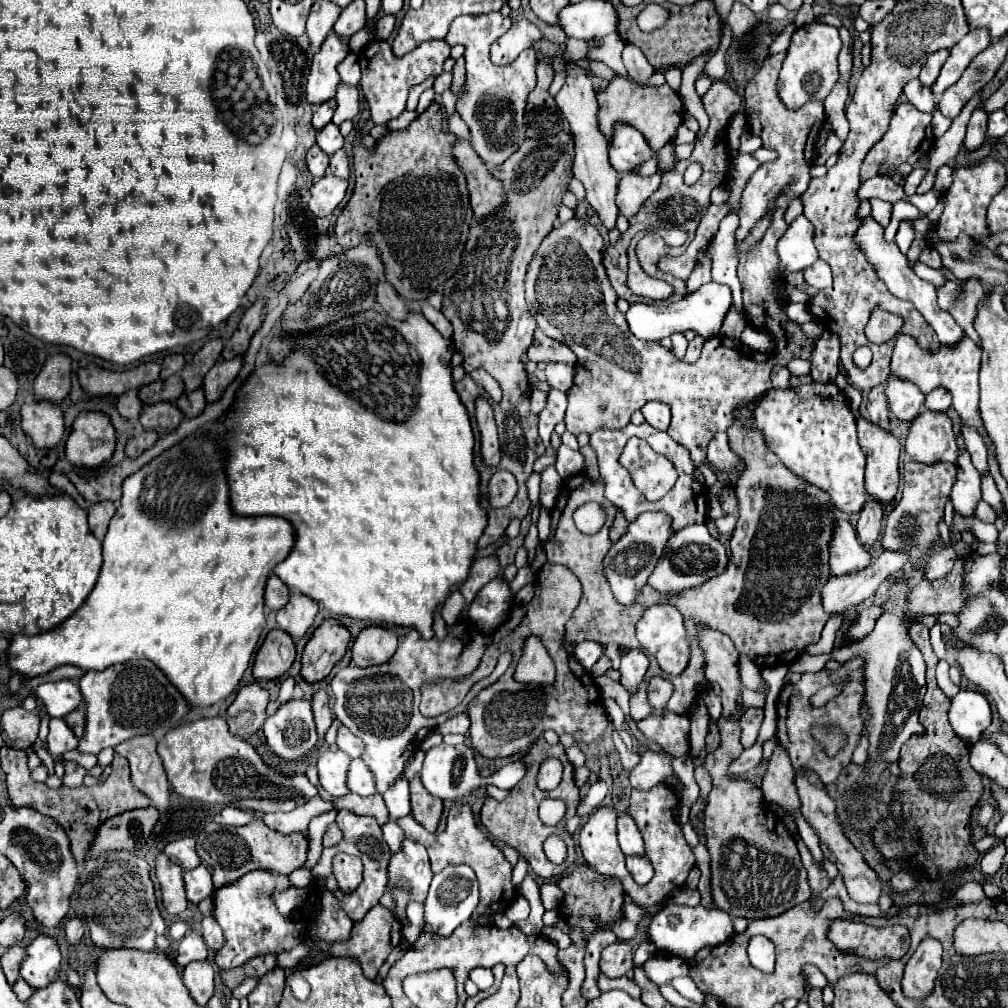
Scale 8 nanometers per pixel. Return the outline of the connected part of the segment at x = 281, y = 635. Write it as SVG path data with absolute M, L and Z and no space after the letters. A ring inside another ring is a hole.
M273 629L267 633L265 641L261 643L255 663L253 675L255 679L277 679L281 677L295 659L295 643L289 633L283 629Z

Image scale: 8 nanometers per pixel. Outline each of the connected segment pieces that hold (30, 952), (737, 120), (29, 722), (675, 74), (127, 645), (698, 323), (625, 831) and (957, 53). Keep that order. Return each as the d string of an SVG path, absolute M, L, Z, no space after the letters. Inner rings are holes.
M41 933L27 945L27 957L21 963L21 977L33 989L41 989L59 977L59 967L61 953L55 937Z
M735 115L733 119L731 119L731 123L729 123L729 139L731 139L731 147L737 151L737 147L739 147L739 135L743 133L743 127L745 127L745 123L747 123L747 119L745 119L745 115Z
M13 707L1 715L1 729L13 749L29 749L39 733L39 717L23 707Z
M669 67L669 69L665 69L665 79L667 79L667 83L669 83L675 91L681 89L681 69L679 69L679 67Z
M195 433L125 479L121 505L103 539L103 567L85 605L57 629L13 637L7 649L7 667L17 675L39 677L61 665L101 671L129 659L149 659L177 685L191 709L227 699L257 647L265 625L263 587L273 567L291 551L293 527L281 517L237 517L231 513L221 461L217 447Z
M707 283L703 287L699 287L693 295L683 297L681 301L661 307L661 305L631 305L629 311L625 313L625 319L629 323L631 333L637 339L643 341L661 341L673 333L685 333L685 331L695 331L697 335L701 335L703 339L709 337L717 337L719 335L719 327L727 315L731 307L731 289L727 285L719 285L719 283Z
M619 813L619 819L617 819L617 837L619 837L621 851L627 857L645 857L641 833L639 833L635 821L631 817L627 817L625 813Z
M971 29L951 51L949 51L949 59L943 65L935 85L931 87L933 95L939 97L947 87L951 87L953 83L959 81L959 77L963 75L963 71L967 69L967 65L971 63L971 59L981 53L983 49L987 49L989 45L989 33L985 33L985 29Z

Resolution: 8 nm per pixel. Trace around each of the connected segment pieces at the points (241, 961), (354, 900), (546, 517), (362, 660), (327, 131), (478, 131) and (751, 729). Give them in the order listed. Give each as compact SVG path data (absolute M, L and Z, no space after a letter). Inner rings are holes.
M259 869L253 873L245 873L245 877L239 877L231 885L225 885L221 889L215 889L213 893L213 917L221 925L225 933L225 945L215 951L215 965L221 971L231 971L237 967L243 967L247 961L259 957L259 955L277 955L281 951L289 951L295 945L299 945L301 939L297 933L295 922L281 917L273 893L289 889L289 877L281 873L269 873L267 869Z
M341 809L339 815L337 815L337 823L339 823L339 827L341 827L341 831L343 831L343 841L341 841L339 845L331 847L331 849L323 849L323 855L321 855L319 863L313 867L313 875L315 875L315 877L317 877L317 875L325 875L325 877L327 877L327 887L337 895L339 905L345 909L345 913L347 913L353 921L357 921L357 919L361 919L373 905L379 903L379 897L381 897L383 891L385 891L385 885L387 885L387 865L389 865L391 851L389 851L389 845L387 845L385 839L383 839L383 833L381 833L379 823L377 823L373 817L355 815L355 813L347 811L347 809ZM339 851L349 853L349 855L357 855L357 857L363 859L363 867L365 867L365 871L363 871L363 883L361 883L355 891L351 891L351 893L345 893L345 891L339 889L339 885L337 885L337 881L335 881L335 875L333 875L333 869L331 869L331 861L333 861L335 853L339 853Z
M540 504L540 515L537 523L537 528L539 532L539 539L541 544L544 544L545 541L549 538L549 533L551 531L551 520L550 513L545 510Z
M365 627L353 643L353 661L359 667L387 663L397 649L397 635L385 627Z
M335 123L325 125L319 133L317 133L317 145L327 153L333 155L335 151L339 151L343 147L343 135L339 133L339 127Z
M497 13L487 15L461 15L457 17L445 41L449 45L463 45L465 47L465 67L467 67L467 81L465 93L457 101L457 113L467 123L471 131L471 147L487 165L501 165L509 153L517 151L519 145L525 141L525 123L523 123L523 109L527 95L535 89L535 67L539 63L537 55L519 55L513 65L497 67L489 59L489 47L501 35L507 33L511 27L511 19Z
M745 709L745 713L741 715L739 723L741 723L741 745L743 745L743 749L747 749L747 737L753 737L749 741L755 743L757 733L759 733L757 723L761 723L761 719L763 719L761 709Z

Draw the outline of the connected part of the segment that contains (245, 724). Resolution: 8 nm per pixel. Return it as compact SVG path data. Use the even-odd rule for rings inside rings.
M251 683L239 689L235 701L227 707L229 731L239 737L249 737L259 731L265 721L265 707L269 703L269 691L259 683Z

